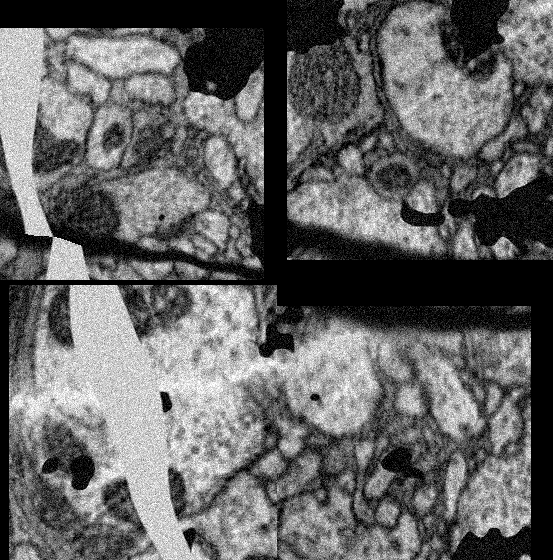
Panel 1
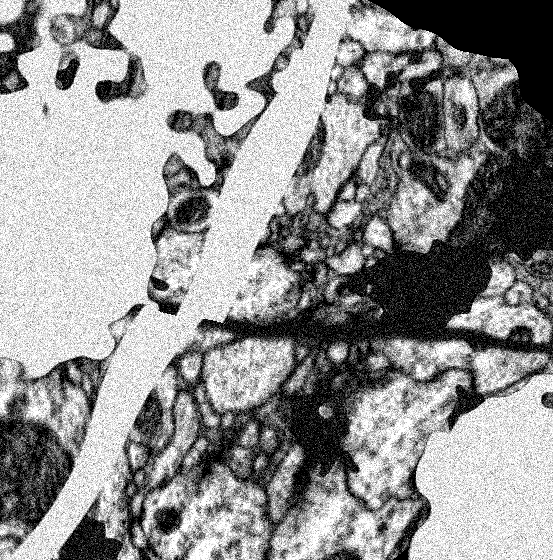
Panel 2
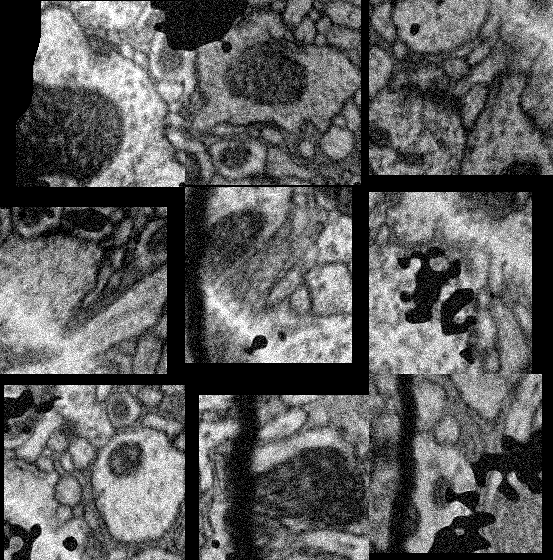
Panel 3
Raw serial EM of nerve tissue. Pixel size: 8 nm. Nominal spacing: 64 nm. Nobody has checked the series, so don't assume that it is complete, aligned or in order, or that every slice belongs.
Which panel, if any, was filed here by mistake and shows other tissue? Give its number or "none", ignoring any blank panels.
none

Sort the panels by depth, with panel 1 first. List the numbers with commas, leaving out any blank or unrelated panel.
1, 2, 3

